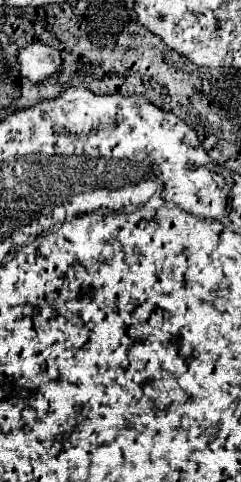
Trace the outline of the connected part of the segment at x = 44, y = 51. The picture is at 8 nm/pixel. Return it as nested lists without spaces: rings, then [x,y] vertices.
[[[32,43],[18,49],[18,65],[24,77],[38,83],[46,75],[56,73],[56,69],[60,67],[60,51],[44,43]]]

